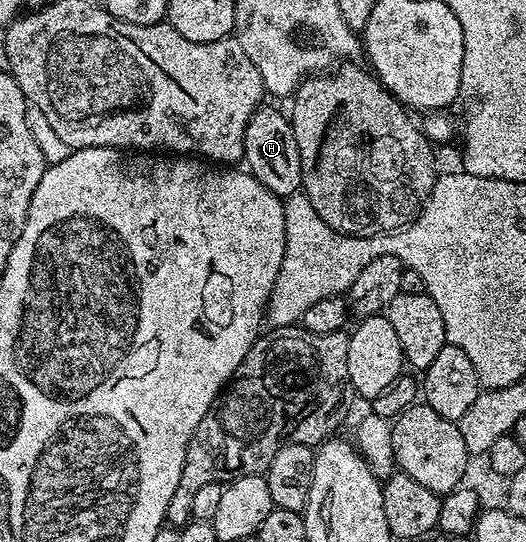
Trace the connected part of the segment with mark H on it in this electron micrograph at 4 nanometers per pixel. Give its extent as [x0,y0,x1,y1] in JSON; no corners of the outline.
[242,105,302,197]

